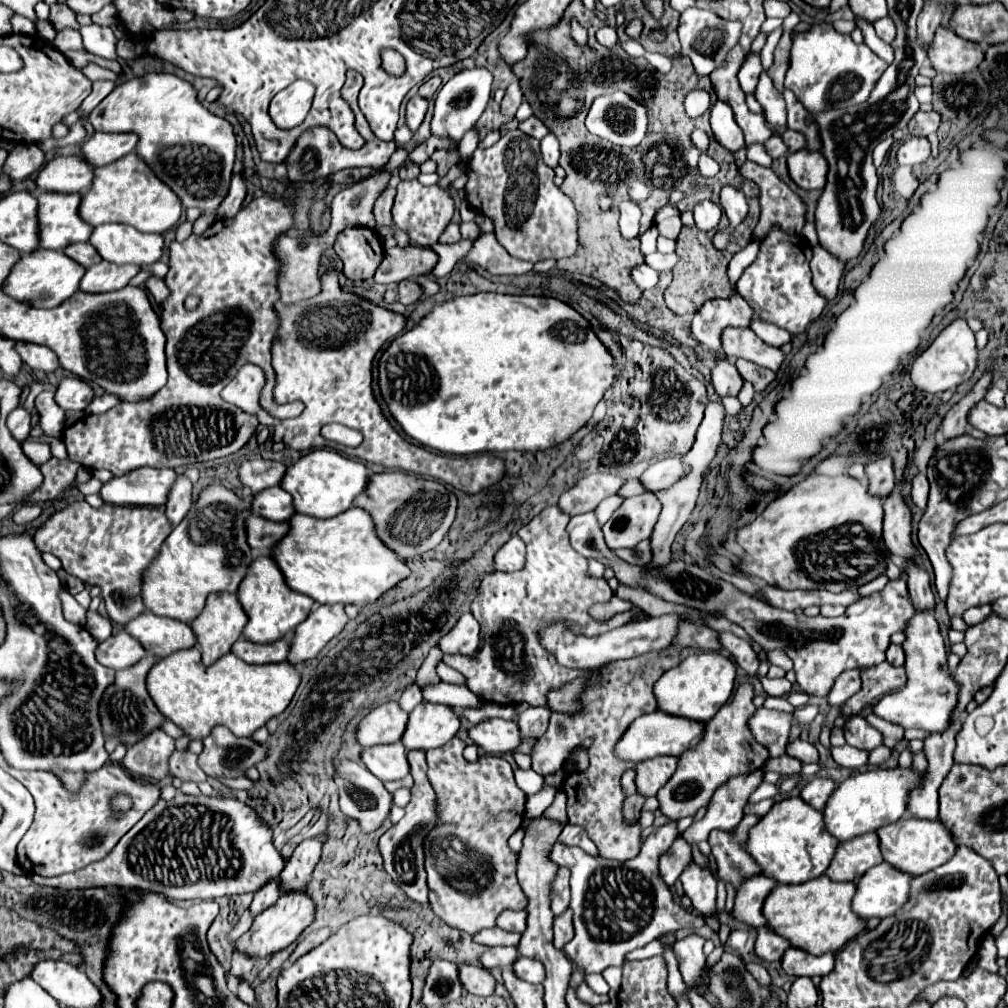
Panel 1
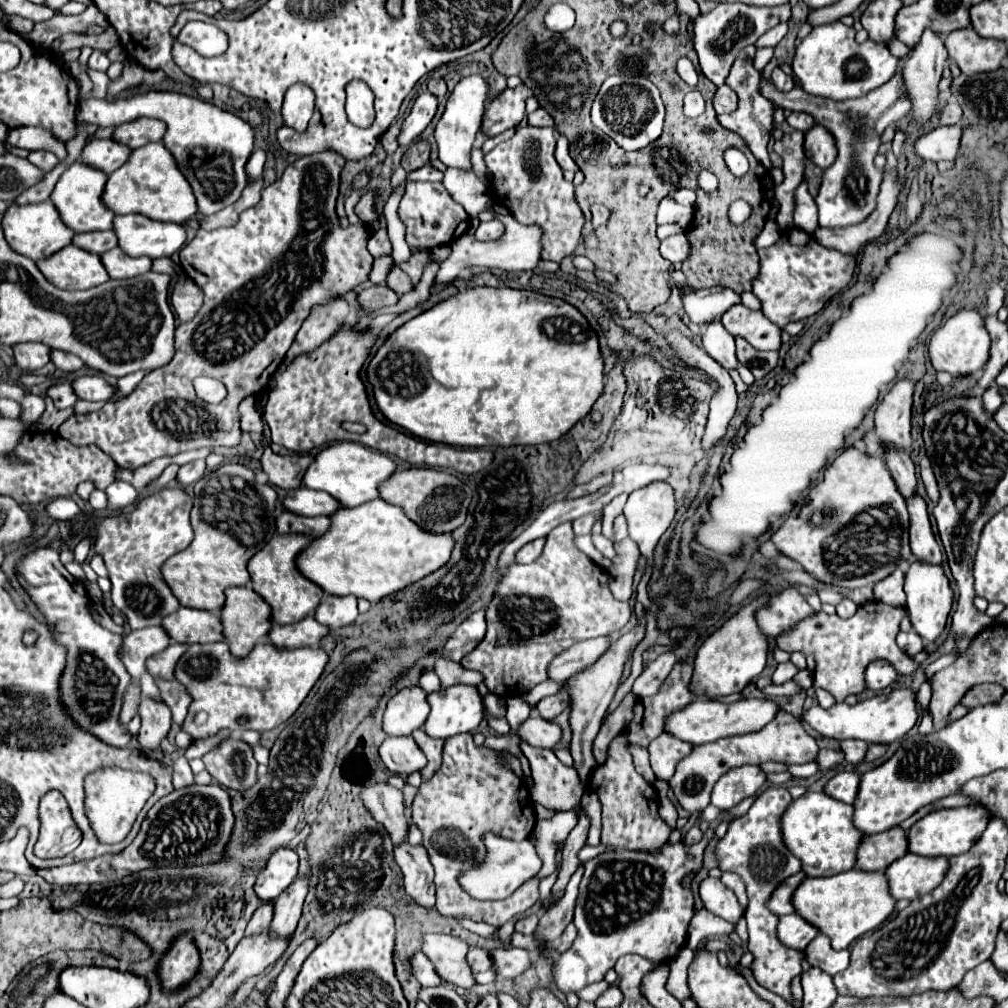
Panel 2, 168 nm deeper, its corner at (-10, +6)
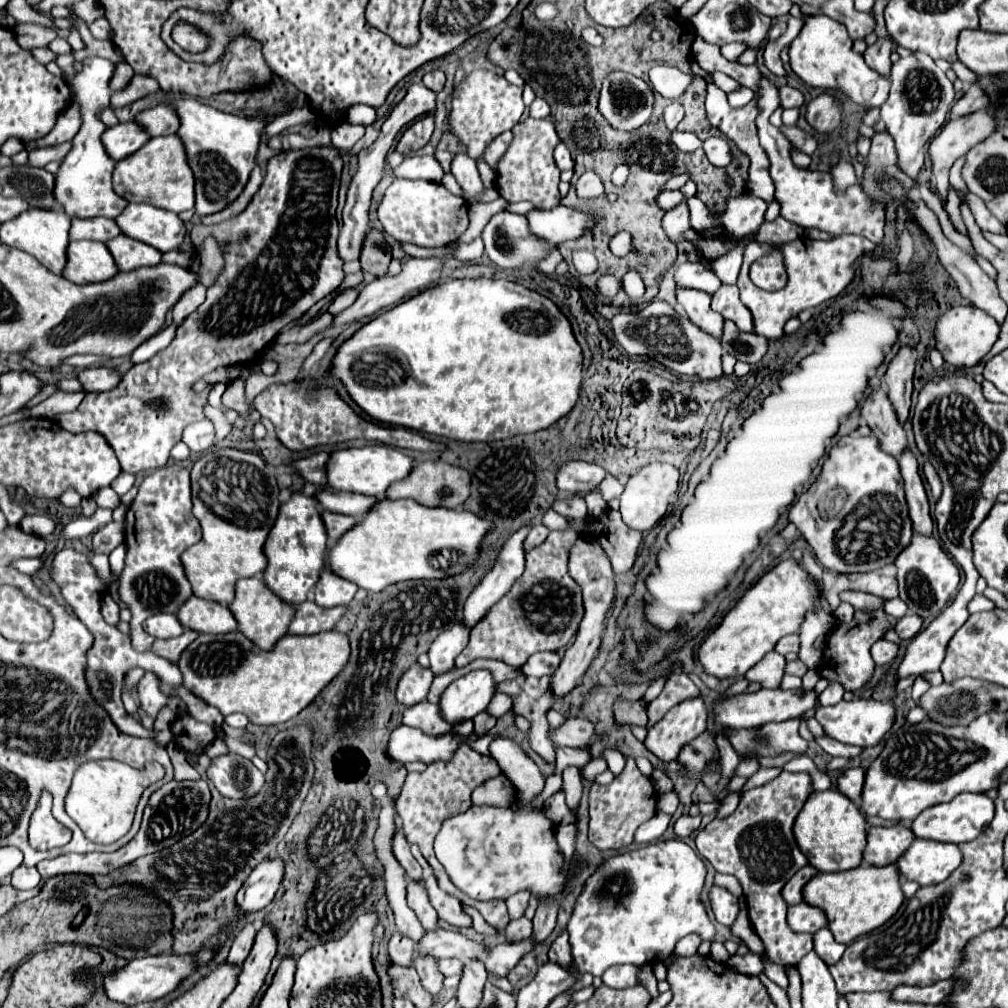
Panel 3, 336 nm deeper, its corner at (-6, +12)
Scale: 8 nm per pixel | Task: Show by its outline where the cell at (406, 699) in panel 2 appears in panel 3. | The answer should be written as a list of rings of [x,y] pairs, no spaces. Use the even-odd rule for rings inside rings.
[[[413,663],[399,679],[399,685],[397,685],[399,703],[411,707],[411,705],[423,701],[427,697],[427,693],[429,693],[433,677],[435,675],[431,675],[429,669],[421,667],[419,663]]]

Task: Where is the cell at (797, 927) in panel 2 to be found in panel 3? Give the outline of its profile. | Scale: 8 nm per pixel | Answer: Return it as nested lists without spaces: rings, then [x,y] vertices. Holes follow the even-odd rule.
[[[797,903],[789,907],[787,923],[797,933],[815,933],[827,925],[827,917],[819,907],[813,907],[809,903]]]

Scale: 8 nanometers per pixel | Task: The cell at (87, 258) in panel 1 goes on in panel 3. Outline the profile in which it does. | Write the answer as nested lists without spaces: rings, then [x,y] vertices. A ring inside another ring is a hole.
[[[93,217],[93,219],[71,219],[71,239],[91,239],[91,241],[109,241],[121,231],[113,219]]]

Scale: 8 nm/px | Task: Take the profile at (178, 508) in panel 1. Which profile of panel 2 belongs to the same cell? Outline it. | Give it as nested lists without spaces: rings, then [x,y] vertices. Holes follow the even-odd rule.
[[[199,459],[199,461],[187,463],[187,465],[183,465],[183,467],[179,469],[179,473],[177,473],[177,481],[179,481],[181,485],[189,485],[189,483],[199,481],[199,479],[203,477],[203,473],[205,473],[205,461]]]

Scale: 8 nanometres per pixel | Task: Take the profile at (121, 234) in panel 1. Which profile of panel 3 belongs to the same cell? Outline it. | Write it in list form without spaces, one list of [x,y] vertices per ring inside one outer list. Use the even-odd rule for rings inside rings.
[[[129,203],[115,221],[121,233],[131,239],[139,239],[163,253],[179,249],[187,233],[185,223],[177,217],[177,213],[147,203]]]

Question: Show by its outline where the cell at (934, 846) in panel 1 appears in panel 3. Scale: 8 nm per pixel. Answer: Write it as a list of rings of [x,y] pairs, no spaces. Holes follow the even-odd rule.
[[[963,793],[957,795],[951,803],[943,803],[939,807],[931,807],[931,811],[923,811],[919,819],[913,821],[911,829],[919,839],[933,839],[941,843],[967,843],[973,841],[985,827],[991,823],[995,813],[995,803],[985,793]]]

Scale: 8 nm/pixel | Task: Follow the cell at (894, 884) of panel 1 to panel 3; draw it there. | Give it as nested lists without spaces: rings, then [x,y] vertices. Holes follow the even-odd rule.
[[[915,839],[911,849],[897,861],[899,873],[919,885],[937,885],[945,881],[963,861],[955,843]]]

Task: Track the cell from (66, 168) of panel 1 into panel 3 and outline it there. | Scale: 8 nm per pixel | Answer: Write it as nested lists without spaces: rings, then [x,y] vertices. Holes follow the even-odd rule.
[[[135,121],[117,123],[115,127],[109,127],[103,133],[103,145],[109,151],[111,159],[115,159],[115,161],[129,157],[131,153],[141,149],[149,139],[151,139],[151,135]]]

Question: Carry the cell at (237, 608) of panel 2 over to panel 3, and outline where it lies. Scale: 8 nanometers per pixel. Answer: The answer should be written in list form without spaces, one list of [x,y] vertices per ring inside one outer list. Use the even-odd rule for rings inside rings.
[[[249,577],[249,579],[241,579],[237,583],[235,589],[235,601],[231,603],[231,611],[235,611],[235,619],[239,623],[239,629],[259,647],[263,647],[263,651],[271,651],[275,647],[275,643],[287,635],[289,623],[295,619],[295,605],[285,603],[283,599],[279,599],[269,587],[265,587],[265,583],[259,577]]]

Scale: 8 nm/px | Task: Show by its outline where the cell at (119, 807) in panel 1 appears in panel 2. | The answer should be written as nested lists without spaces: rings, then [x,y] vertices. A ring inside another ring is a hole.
[[[97,769],[87,775],[87,817],[103,843],[119,843],[131,831],[139,811],[155,791],[155,781],[147,773],[135,773],[127,769]]]

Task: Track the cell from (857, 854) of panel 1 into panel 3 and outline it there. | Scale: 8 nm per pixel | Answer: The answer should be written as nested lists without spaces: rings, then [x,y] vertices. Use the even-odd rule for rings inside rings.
[[[895,823],[889,827],[871,827],[867,833],[867,847],[863,853],[863,861],[867,865],[879,867],[897,863],[899,855],[903,855],[913,841],[915,841],[913,831],[903,823]]]

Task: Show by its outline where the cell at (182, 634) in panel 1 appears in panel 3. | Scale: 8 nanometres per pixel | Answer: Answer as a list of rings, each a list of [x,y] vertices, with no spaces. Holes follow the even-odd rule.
[[[191,597],[177,611],[179,621],[185,629],[199,633],[231,633],[237,631],[237,621],[227,605],[207,601],[201,597]]]

